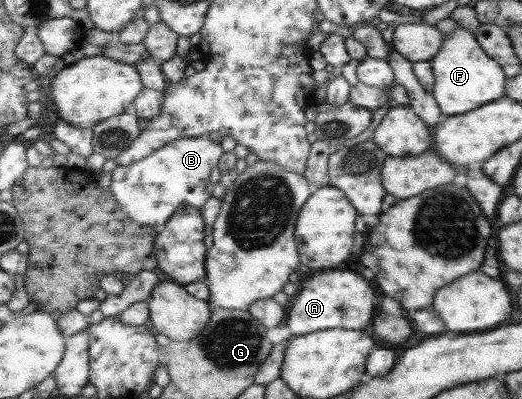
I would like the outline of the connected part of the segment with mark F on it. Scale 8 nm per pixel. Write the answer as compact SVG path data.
M458 26L458 29L454 29L454 31L450 31L448 34L442 33L442 43L438 51L436 51L428 62L433 77L430 92L432 97L436 100L437 107L443 116L449 114L463 114L480 107L482 104L503 97L506 76L496 61L490 59L490 57L482 51L482 48L474 39L474 34L470 33L470 31L466 31L466 29L462 29L462 27Z

